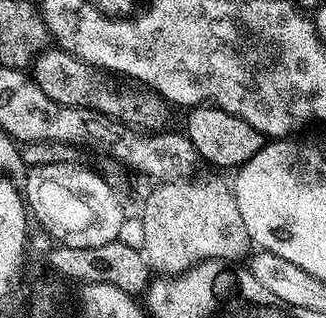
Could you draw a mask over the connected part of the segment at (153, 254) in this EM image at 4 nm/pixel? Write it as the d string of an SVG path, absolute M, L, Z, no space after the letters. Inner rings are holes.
M208 170L205 176L193 174L182 180L160 182L145 198L144 213L140 216L140 232L144 235L142 255L153 273L183 274L189 268L203 265L203 260L236 260L249 253L248 231L242 222L242 214L238 214L238 202L232 193L232 185L220 176L223 175Z

